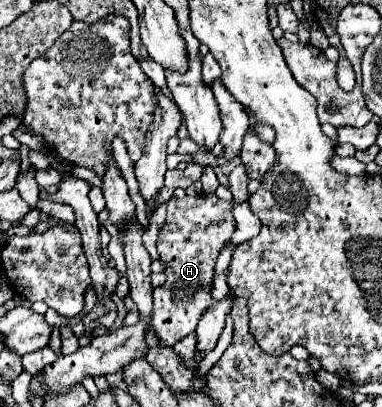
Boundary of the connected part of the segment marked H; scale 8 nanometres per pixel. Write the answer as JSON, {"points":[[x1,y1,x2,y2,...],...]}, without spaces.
{"points":[[198,194,168,200,168,218,158,234,158,254,166,262,166,284,154,288,152,328,162,344,172,346,196,330,200,316,212,304,214,266,228,236,236,232,232,218,232,202,220,200,214,194]]}

